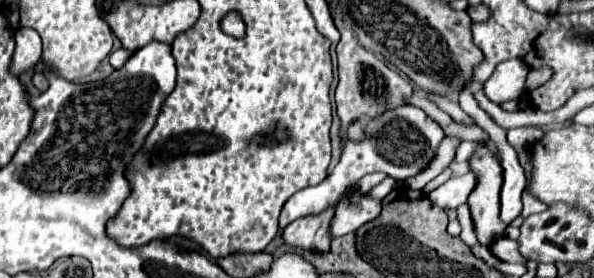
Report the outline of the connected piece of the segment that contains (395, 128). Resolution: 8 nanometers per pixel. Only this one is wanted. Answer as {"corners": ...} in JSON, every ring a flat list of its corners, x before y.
{"corners":[[399,105,395,109,383,111,379,117,369,119,363,129,363,137,359,141,345,143,341,161,327,179,315,187,307,187,295,193,283,205,283,211,279,217,279,231,283,231,291,221,299,217,309,217,309,215,321,213,323,209,335,207,339,203,339,197,343,197,343,193,347,193,367,173,383,171,397,181,405,181,407,177,417,175,431,161,443,137,445,133,439,127,439,123,433,121,423,109,415,105]]}

